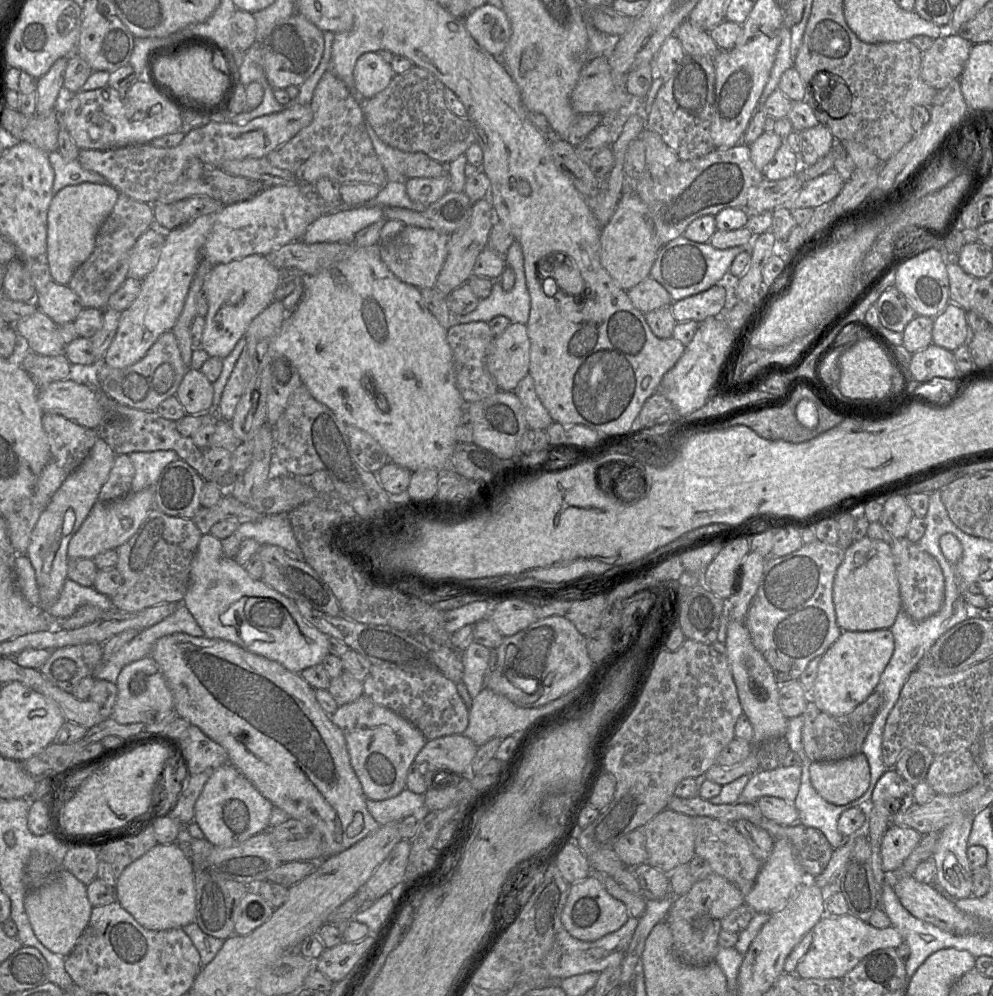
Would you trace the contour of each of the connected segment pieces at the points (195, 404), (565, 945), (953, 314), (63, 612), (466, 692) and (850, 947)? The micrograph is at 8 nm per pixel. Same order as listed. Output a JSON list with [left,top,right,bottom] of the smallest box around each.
[[176,368,213,415],[541,917,638,979],[932,303,969,352],[43,578,115,620],[456,641,490,710],[795,913,904,979]]

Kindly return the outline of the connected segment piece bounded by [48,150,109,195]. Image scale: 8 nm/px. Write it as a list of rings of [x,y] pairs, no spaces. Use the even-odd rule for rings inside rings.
[[[58,150],[48,154],[48,159],[54,171],[53,195],[66,186],[78,185],[85,182],[102,185],[109,184],[107,179],[102,175],[84,169],[78,160],[66,161]]]

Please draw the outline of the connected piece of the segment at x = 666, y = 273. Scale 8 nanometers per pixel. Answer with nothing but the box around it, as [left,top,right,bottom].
[650,236,749,301]

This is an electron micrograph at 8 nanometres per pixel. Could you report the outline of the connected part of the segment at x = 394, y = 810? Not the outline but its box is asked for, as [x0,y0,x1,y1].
[366,788,430,826]

